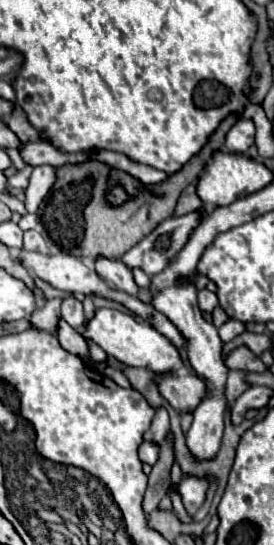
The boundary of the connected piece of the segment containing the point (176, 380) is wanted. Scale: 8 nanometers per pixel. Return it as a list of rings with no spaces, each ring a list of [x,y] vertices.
[[[191,374],[183,376],[167,376],[155,378],[153,384],[157,386],[159,394],[177,410],[177,412],[193,412],[199,402],[207,396],[207,384]]]

